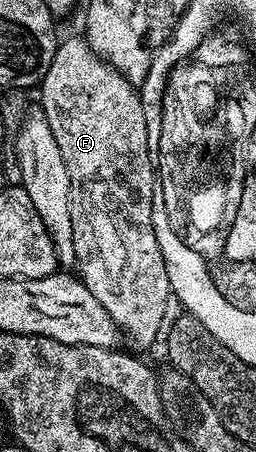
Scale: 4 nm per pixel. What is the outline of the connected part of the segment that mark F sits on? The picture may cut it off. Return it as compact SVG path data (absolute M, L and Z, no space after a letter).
M84 37L69 38L60 43L51 60L51 68L47 76L41 81L39 93L41 93L41 102L39 108L47 116L47 122L51 124L51 132L55 136L55 144L59 144L59 153L63 156L63 164L67 164L67 172L71 176L71 204L69 205L69 215L71 216L71 232L73 233L73 243L75 244L75 263L76 273L85 283L85 286L91 290L91 296L107 308L107 312L115 320L117 329L124 332L127 338L130 338L137 346L149 346L157 338L157 333L162 333L166 325L167 317L165 313L169 310L171 303L171 291L169 288L169 272L167 260L159 248L159 240L155 236L155 224L153 216L155 213L155 186L153 190L153 158L149 155L149 118L145 115L145 106L141 103L141 98L137 95L138 87L134 83L128 82L122 74L100 58Z

